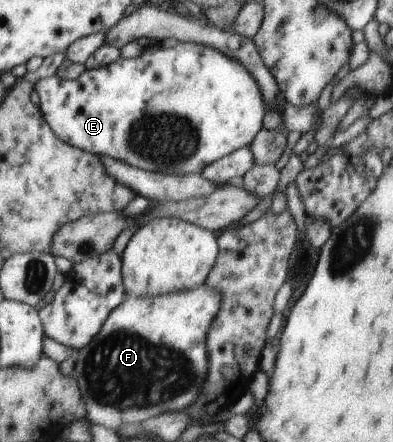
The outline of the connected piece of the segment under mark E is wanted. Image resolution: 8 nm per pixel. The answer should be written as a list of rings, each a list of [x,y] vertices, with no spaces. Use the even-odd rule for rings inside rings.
[[[181,42],[177,46],[167,48],[162,44],[150,44],[143,52],[135,58],[122,58],[115,60],[111,64],[96,68],[85,69],[85,71],[75,79],[61,79],[57,75],[37,80],[34,90],[40,98],[40,108],[45,119],[49,122],[53,131],[67,144],[77,148],[86,149],[87,152],[94,153],[95,156],[109,156],[121,162],[127,162],[131,166],[141,168],[146,171],[167,173],[170,175],[202,174],[206,166],[216,160],[239,150],[240,148],[250,148],[255,136],[261,132],[263,126],[263,116],[267,112],[267,104],[263,102],[259,84],[251,76],[239,60],[233,60],[225,56],[223,52],[211,48],[205,44],[195,44],[193,42]]]

